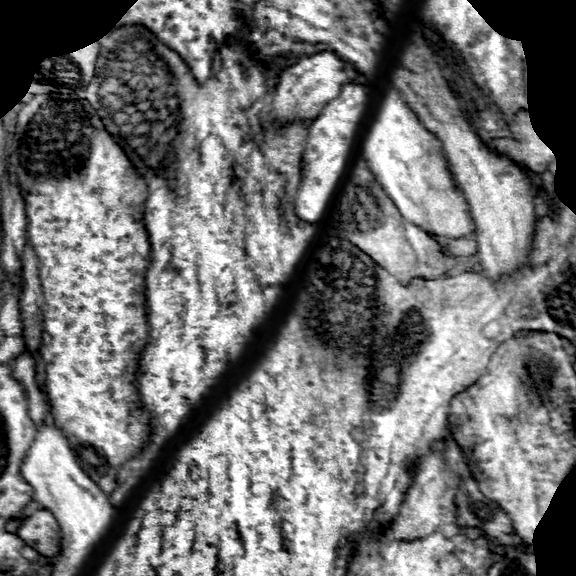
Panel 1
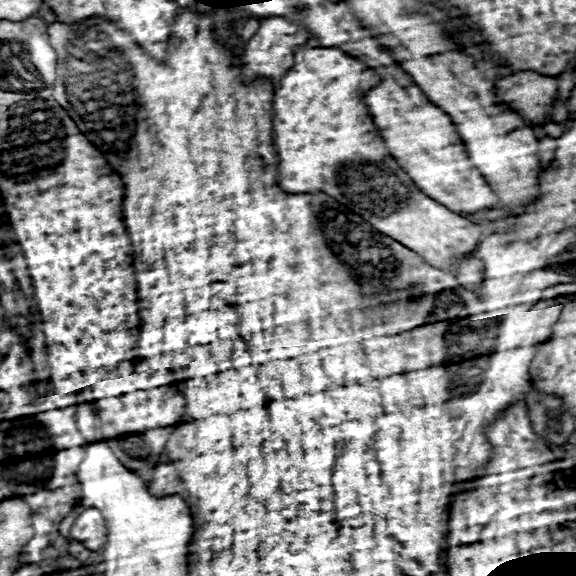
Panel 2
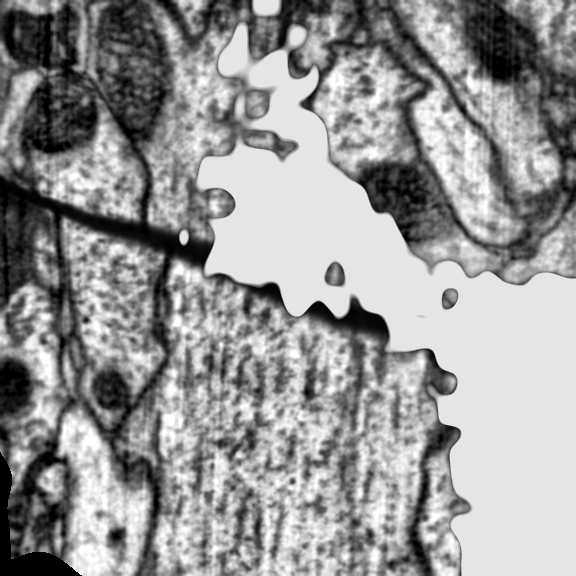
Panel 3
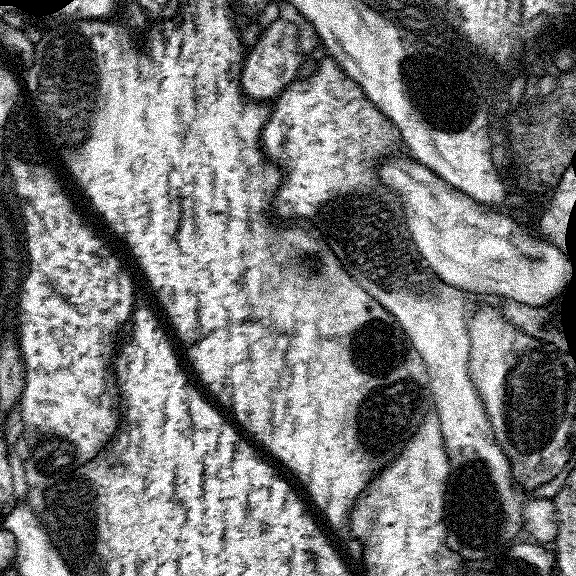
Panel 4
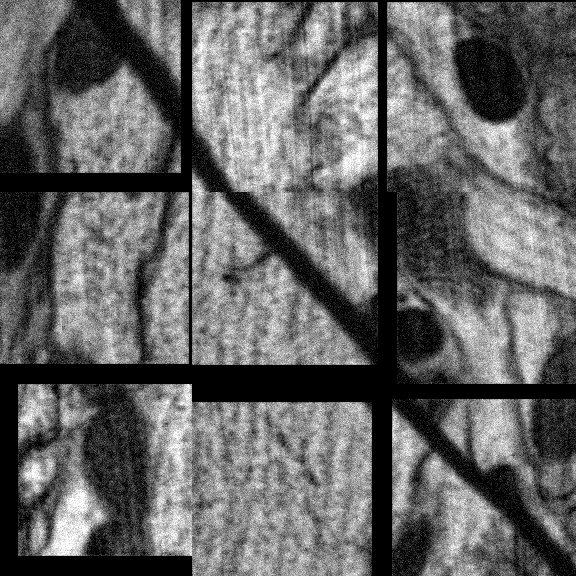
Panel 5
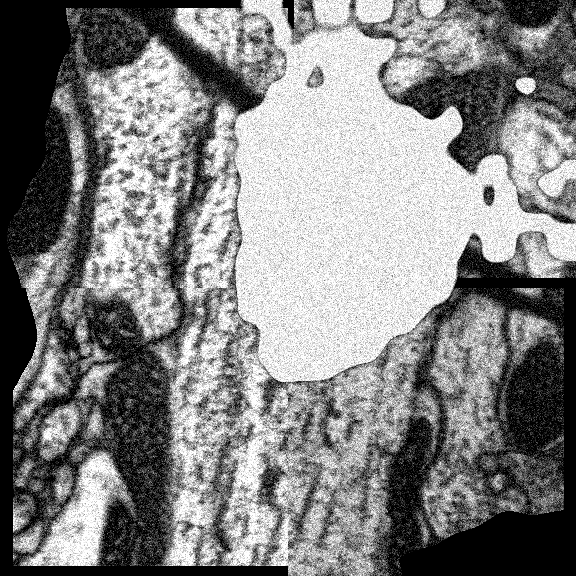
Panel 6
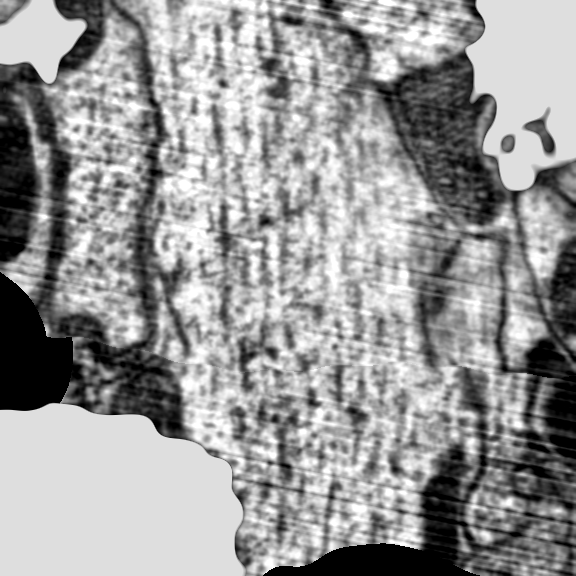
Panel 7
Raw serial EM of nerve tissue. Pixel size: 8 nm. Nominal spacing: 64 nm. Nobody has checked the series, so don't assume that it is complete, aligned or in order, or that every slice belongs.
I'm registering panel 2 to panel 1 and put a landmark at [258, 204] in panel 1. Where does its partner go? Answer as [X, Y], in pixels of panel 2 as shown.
[237, 186]

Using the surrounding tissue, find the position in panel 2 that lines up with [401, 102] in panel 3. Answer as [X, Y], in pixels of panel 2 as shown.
[365, 94]

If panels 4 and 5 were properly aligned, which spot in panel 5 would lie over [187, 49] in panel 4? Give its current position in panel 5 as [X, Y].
[226, 25]

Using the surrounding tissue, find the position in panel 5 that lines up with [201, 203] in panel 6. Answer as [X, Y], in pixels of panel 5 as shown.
[169, 227]

